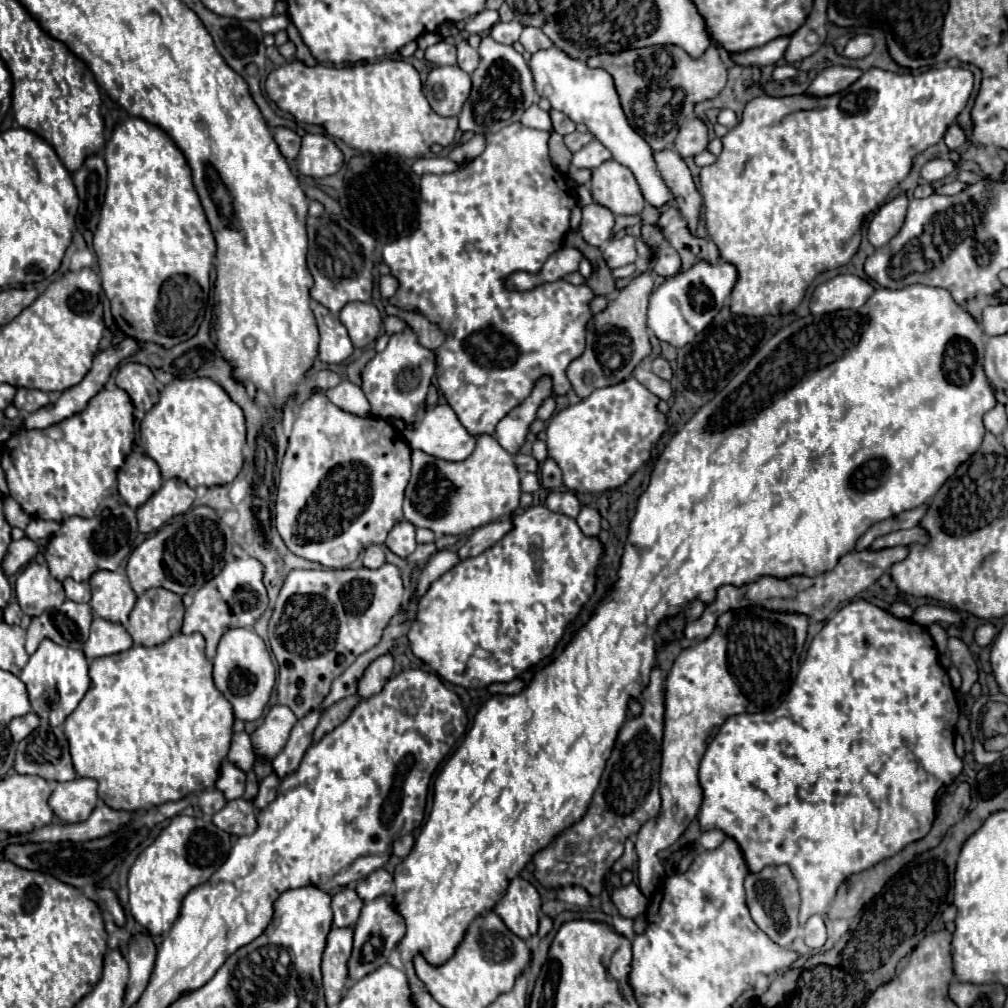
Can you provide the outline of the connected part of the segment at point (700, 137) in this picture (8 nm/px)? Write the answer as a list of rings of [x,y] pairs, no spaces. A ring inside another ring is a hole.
[[[693,118],[693,120],[689,120],[687,124],[683,124],[679,128],[679,134],[675,138],[673,148],[683,158],[689,158],[689,156],[701,154],[707,148],[707,142],[709,142],[709,138],[707,138],[707,126],[701,120]]]

